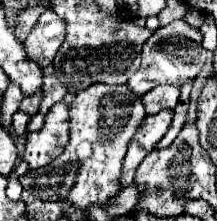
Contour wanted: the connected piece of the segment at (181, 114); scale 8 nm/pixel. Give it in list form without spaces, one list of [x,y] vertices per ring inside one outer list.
[[[185,83],[185,85],[181,87],[181,99],[179,99],[179,103],[177,103],[177,107],[175,107],[175,117],[173,117],[173,121],[171,121],[169,131],[165,133],[165,137],[155,145],[157,149],[169,147],[169,145],[173,143],[173,139],[177,137],[177,133],[183,129],[185,119],[187,119],[187,109],[189,109],[189,93],[191,93],[191,85],[193,85],[193,83]]]

